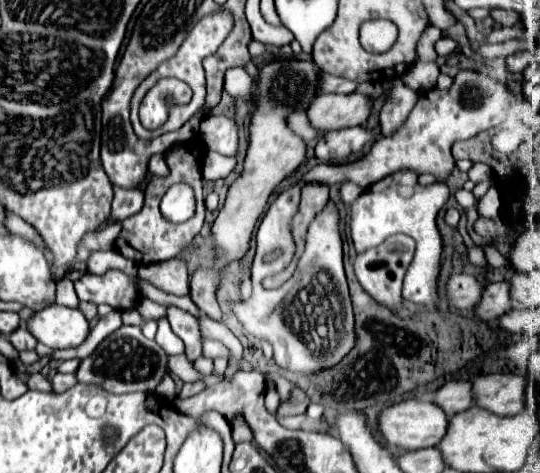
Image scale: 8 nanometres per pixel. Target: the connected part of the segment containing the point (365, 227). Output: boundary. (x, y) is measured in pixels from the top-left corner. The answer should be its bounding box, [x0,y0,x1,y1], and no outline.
[350,170,448,306]

